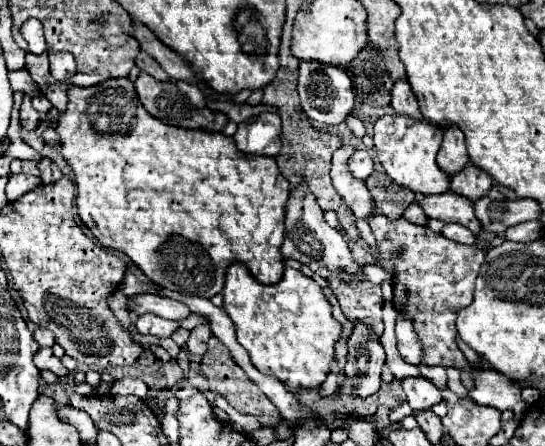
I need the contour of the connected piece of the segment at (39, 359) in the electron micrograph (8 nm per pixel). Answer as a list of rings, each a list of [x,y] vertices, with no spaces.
[[[40,348],[40,350],[36,352],[34,362],[36,362],[36,366],[38,366],[40,370],[52,370],[52,372],[58,374],[58,376],[66,376],[66,374],[68,374],[68,368],[62,364],[60,358],[56,358],[56,356],[52,354],[52,348]]]

